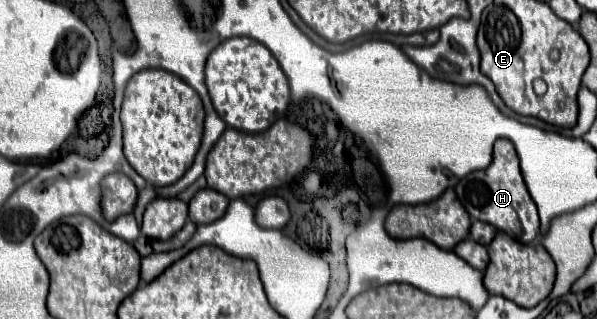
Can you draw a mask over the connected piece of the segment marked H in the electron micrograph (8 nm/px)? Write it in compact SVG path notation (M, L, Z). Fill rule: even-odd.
M498 139L494 143L494 159L488 165L488 169L474 171L468 177L460 179L456 185L456 195L464 203L464 209L470 217L486 221L522 243L530 243L538 235L538 211L526 191L518 155L510 139Z

